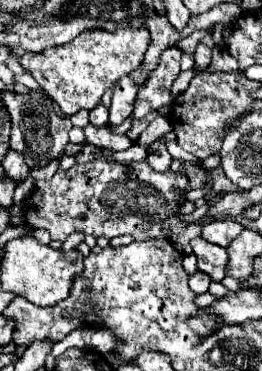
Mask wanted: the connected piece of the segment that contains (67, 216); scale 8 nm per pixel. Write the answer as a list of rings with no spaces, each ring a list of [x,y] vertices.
[[[93,160],[89,164],[77,164],[71,172],[57,172],[49,182],[35,182],[35,192],[25,200],[23,212],[27,224],[31,228],[45,228],[51,234],[51,240],[65,242],[69,234],[83,232],[93,238],[105,236],[125,236],[131,234],[133,240],[143,242],[151,238],[169,238],[171,234],[181,234],[189,226],[189,222],[179,222],[181,206],[187,200],[189,178],[173,172],[155,172],[147,162],[131,162],[131,164],[115,164],[107,160]]]

